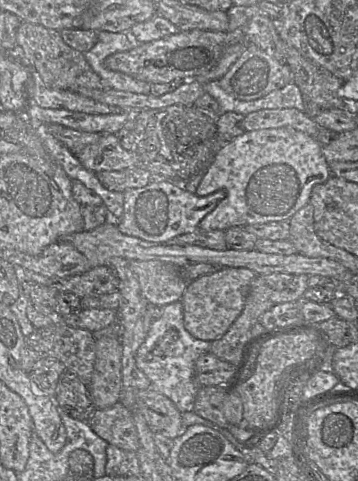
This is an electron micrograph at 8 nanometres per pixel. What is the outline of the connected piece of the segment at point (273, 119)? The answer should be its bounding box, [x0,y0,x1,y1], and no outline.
[245,108,321,138]

